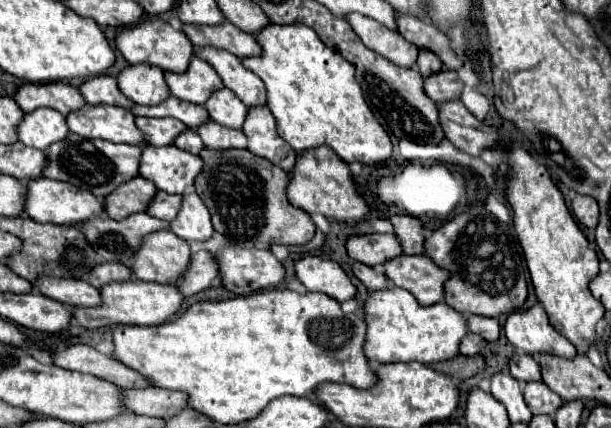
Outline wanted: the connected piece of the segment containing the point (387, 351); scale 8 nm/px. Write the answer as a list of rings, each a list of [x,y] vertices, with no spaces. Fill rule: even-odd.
[[[388,288],[374,292],[364,308],[368,322],[366,356],[376,362],[422,362],[434,364],[458,356],[458,344],[468,334],[466,316],[458,314],[444,302],[420,306],[416,298],[402,288]]]

